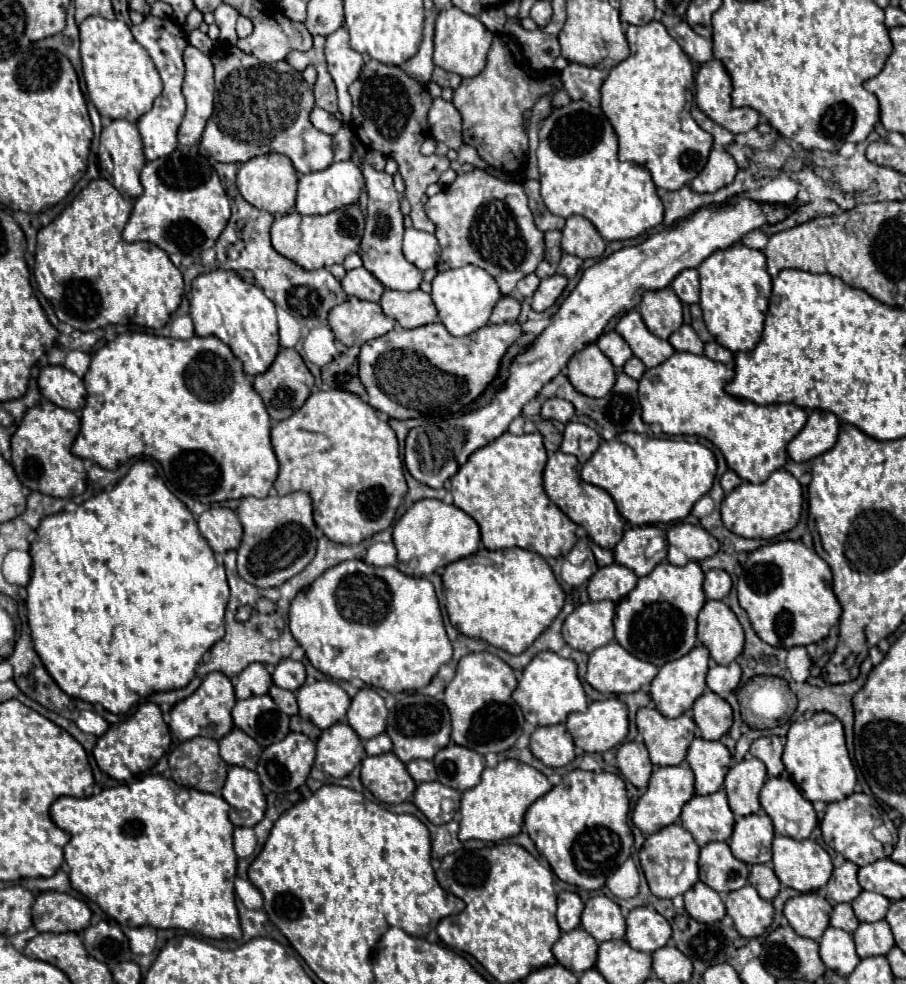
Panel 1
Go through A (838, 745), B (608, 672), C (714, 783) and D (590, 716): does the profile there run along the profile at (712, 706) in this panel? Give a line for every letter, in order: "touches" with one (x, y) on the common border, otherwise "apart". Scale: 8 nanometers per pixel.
A: apart
B: apart
C: touches (708, 739)
D: apart

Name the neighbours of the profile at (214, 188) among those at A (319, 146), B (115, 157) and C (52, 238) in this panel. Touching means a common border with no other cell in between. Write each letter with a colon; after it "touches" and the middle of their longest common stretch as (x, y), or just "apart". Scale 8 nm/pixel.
A: touches (203, 155)
B: touches (140, 181)
C: touches (140, 241)

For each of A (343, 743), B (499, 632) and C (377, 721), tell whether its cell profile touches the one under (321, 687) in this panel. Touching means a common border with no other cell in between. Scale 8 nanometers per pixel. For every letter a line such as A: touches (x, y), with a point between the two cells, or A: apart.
A: touches (333, 724)
B: apart
C: touches (347, 709)

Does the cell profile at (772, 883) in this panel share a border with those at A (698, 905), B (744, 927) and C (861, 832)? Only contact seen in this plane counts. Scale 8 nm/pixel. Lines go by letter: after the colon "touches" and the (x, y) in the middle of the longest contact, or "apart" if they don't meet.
A: apart
B: touches (759, 894)
C: apart

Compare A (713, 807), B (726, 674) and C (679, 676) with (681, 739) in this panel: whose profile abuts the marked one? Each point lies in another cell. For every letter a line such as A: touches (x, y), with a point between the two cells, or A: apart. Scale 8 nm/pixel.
A: apart
B: apart
C: touches (668, 716)

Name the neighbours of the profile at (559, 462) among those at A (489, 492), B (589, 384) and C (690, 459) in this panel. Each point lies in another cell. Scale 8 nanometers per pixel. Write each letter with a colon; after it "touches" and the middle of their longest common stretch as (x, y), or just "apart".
A: touches (551, 500)
B: apart
C: touches (603, 490)

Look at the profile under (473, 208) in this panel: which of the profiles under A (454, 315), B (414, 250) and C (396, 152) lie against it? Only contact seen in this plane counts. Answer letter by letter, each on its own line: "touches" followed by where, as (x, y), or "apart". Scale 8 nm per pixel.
A: touches (481, 268)
B: touches (439, 248)
C: touches (428, 216)

